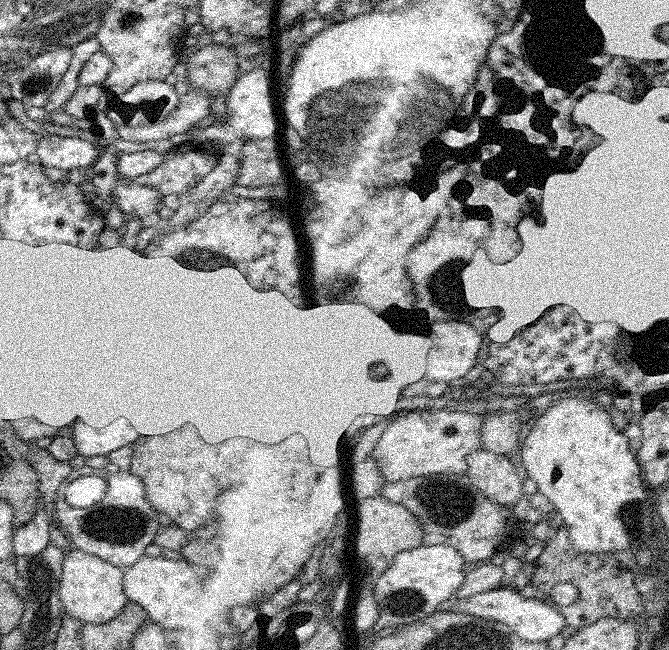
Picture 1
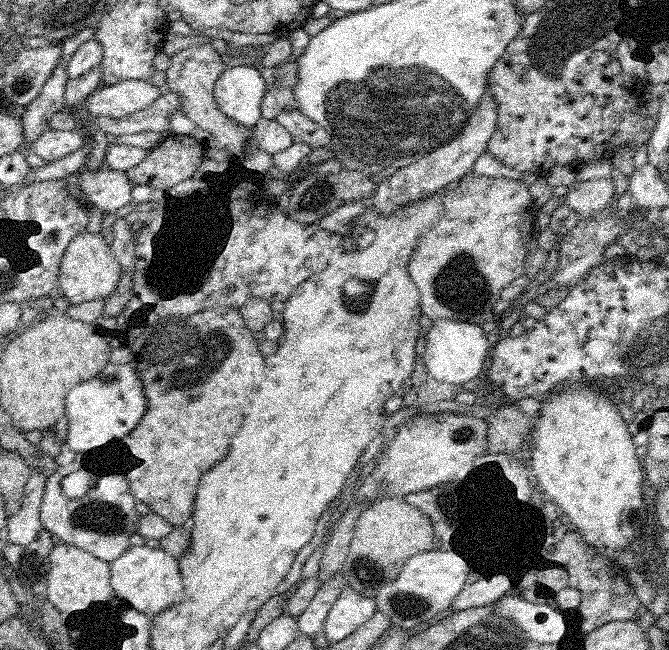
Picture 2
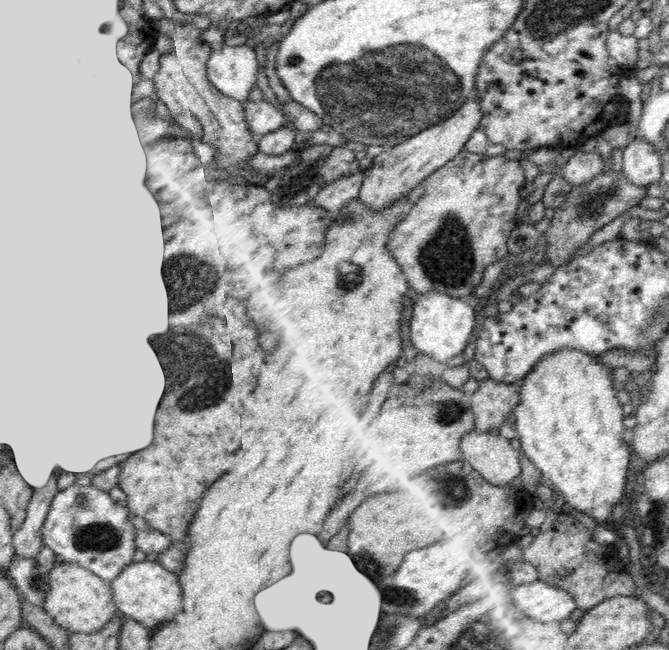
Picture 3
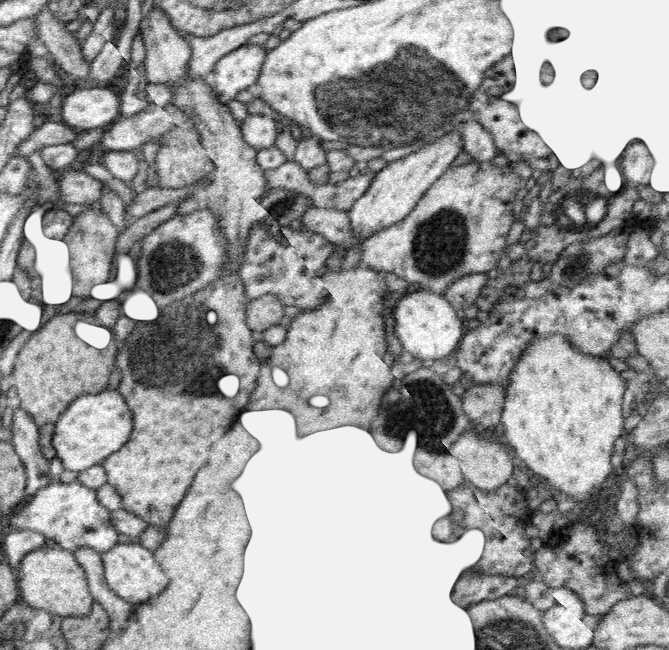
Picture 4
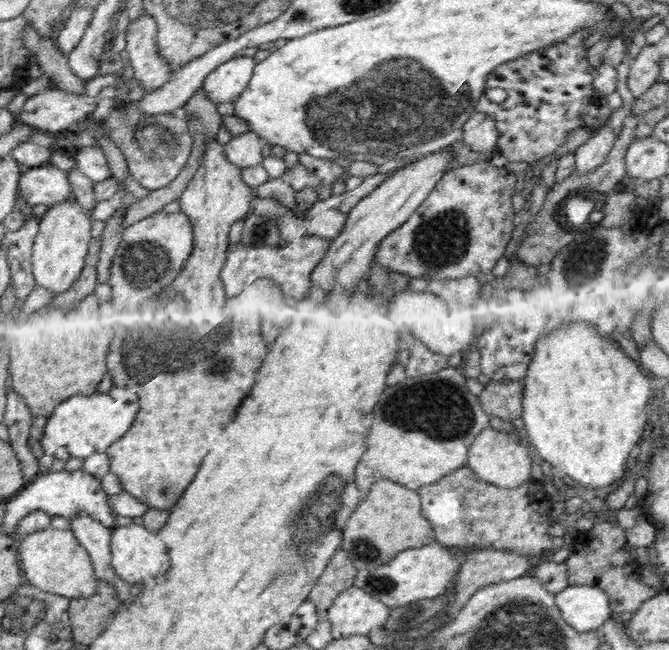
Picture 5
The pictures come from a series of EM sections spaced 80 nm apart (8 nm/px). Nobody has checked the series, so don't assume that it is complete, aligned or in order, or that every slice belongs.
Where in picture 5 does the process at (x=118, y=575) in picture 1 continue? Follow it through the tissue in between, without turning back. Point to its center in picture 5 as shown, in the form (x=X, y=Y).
(x=52, y=560)

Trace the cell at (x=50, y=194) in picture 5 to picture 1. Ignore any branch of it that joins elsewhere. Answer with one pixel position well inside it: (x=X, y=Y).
(x=143, y=200)

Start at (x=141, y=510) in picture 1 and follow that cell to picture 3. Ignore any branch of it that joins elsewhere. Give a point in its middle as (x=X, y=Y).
(x=98, y=535)

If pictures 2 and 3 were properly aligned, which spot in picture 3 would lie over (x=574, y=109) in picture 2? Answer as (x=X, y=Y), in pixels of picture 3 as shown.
(x=566, y=90)

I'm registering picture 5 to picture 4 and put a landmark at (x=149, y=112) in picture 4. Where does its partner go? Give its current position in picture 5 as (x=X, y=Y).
(x=125, y=112)

